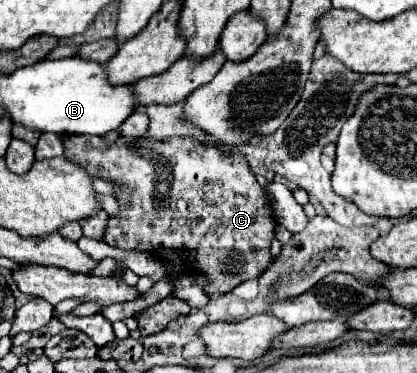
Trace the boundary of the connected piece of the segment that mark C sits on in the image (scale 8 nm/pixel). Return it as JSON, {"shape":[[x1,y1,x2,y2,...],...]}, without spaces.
{"shape":[[66,134,62,136,64,140,64,156,70,158,72,162,84,166,92,176,96,174,98,178,106,178,106,180,116,180,124,186,122,190,122,196,118,196,116,200,120,202,120,214,118,216,110,216,108,220,108,232,106,232,106,238,104,242,112,244,112,246,118,246,118,248,124,248,124,250,140,250,140,252,152,252,156,248,170,248,170,250,176,250,178,256,182,256,186,262,190,262,198,272,206,274,210,278,208,286,206,286,206,292,208,294,226,294,226,292,232,292,238,284,250,280,250,278,258,278,270,264,270,242,274,240,274,218,270,220,270,206,268,206,268,196,264,194,264,188,256,182,254,174,250,172,248,168,248,162,234,154,234,156,226,156,222,152,218,152,216,148,212,146,202,146,200,142,192,140,192,138,172,138,168,142,150,142,150,140,144,140,144,138,136,138,136,140,126,140,126,138,118,138,116,142,112,144,106,144,102,138,88,138,88,136,78,136,78,134]]}

